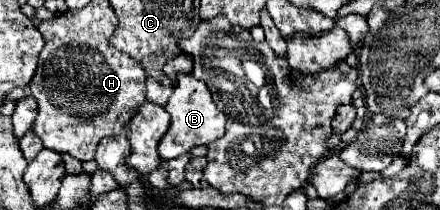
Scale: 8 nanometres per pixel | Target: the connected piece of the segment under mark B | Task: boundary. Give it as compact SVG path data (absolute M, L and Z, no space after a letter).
M180 73L178 75L178 85L174 87L174 93L172 93L170 101L166 103L166 109L168 109L168 105L170 105L172 123L170 123L170 129L166 131L166 135L158 143L158 155L164 161L170 161L178 155L184 155L196 145L208 145L210 141L224 135L226 115L214 105L210 89L206 87L206 83L194 79L190 73Z

